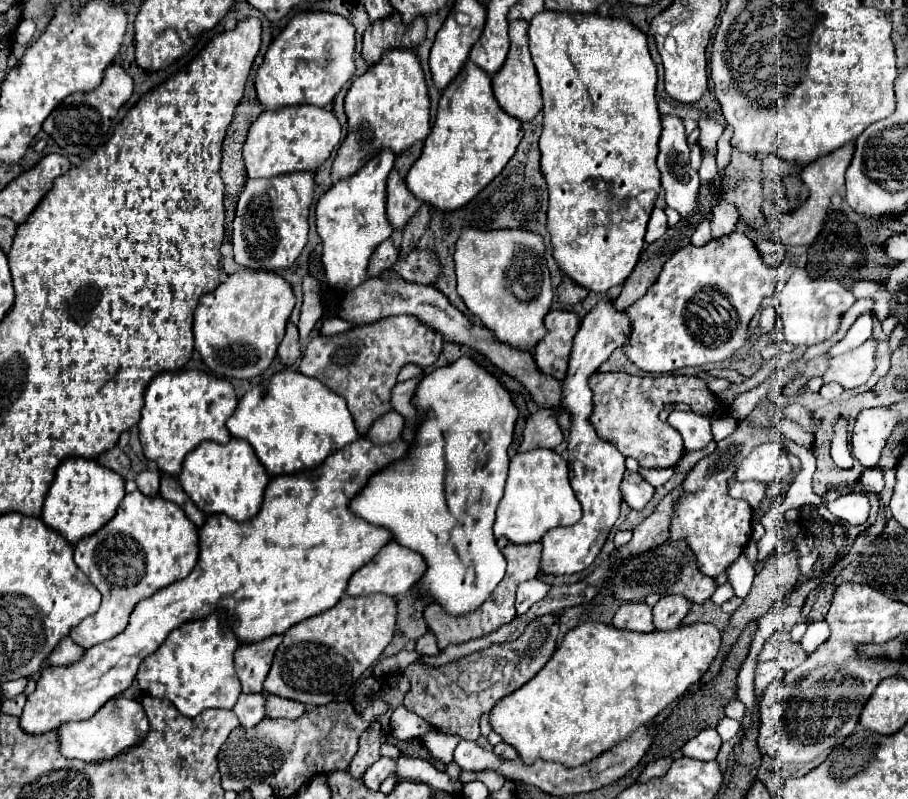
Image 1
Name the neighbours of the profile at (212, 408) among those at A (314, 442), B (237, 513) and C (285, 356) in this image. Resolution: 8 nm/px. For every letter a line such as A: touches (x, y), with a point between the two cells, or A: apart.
A: touches (228, 418)
B: touches (198, 445)
C: apart

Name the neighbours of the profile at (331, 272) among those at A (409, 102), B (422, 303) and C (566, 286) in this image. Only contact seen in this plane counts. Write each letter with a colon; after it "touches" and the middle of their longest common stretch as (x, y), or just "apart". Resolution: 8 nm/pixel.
A: touches (366, 163)
B: touches (355, 287)
C: apart

